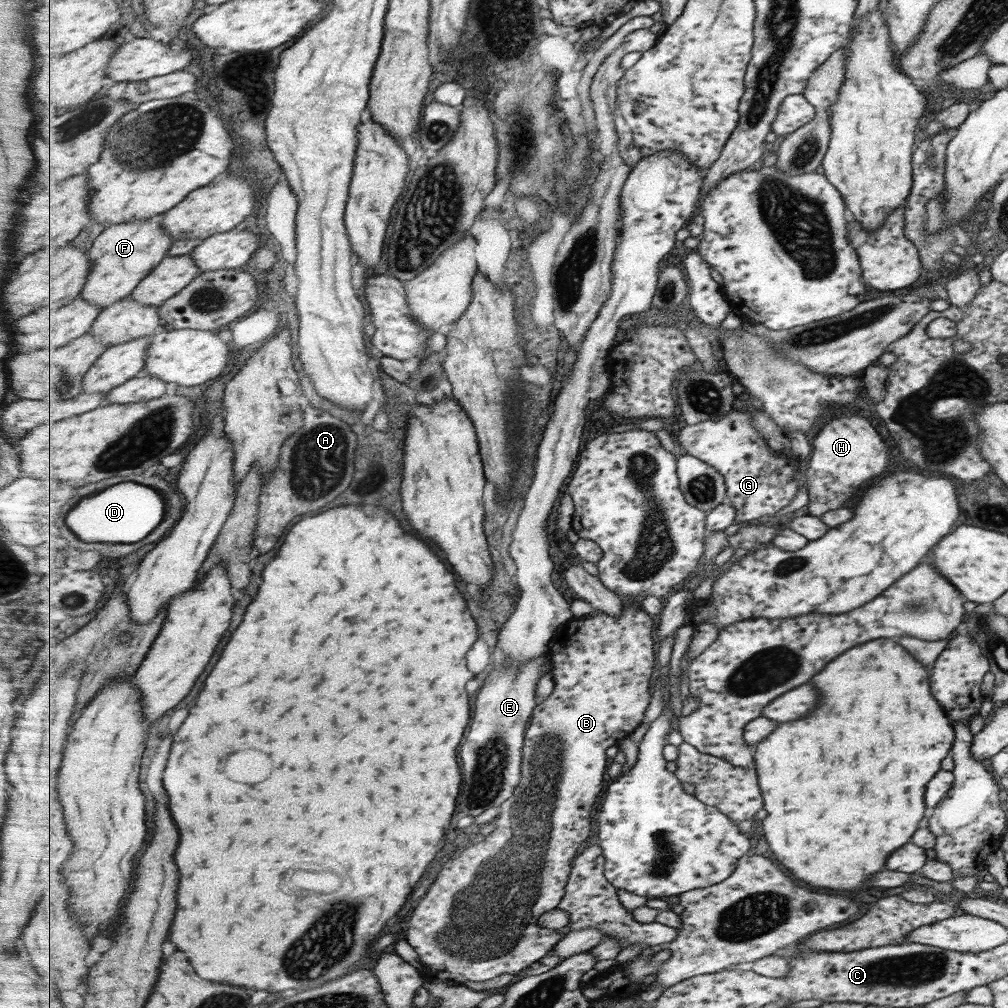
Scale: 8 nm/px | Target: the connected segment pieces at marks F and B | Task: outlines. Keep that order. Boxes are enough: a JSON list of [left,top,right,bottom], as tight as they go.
[[80,216,174,309],[406,605,658,986]]

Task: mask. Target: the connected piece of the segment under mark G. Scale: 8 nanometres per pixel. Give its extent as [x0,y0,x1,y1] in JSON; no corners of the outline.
[678,392,804,522]

